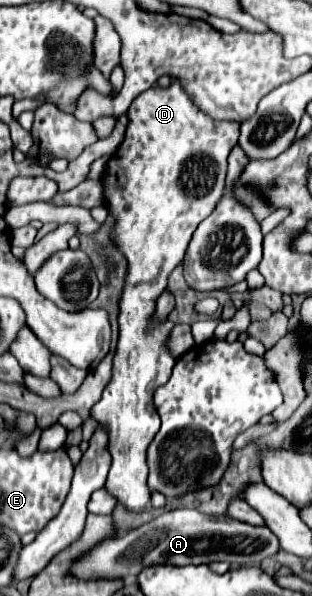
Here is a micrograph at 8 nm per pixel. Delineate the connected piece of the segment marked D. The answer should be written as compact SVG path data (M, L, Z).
M172 79L168 87L150 87L134 99L126 115L126 137L108 161L102 183L106 187L106 205L116 217L114 235L130 267L120 299L120 339L114 375L102 399L90 407L90 417L108 429L112 467L106 491L128 511L142 513L150 505L146 449L160 427L152 397L170 379L176 363L164 345L174 323L152 325L150 315L158 295L166 289L168 273L182 263L194 229L224 195L226 157L230 147L238 143L240 123L214 121L194 103L180 79Z

